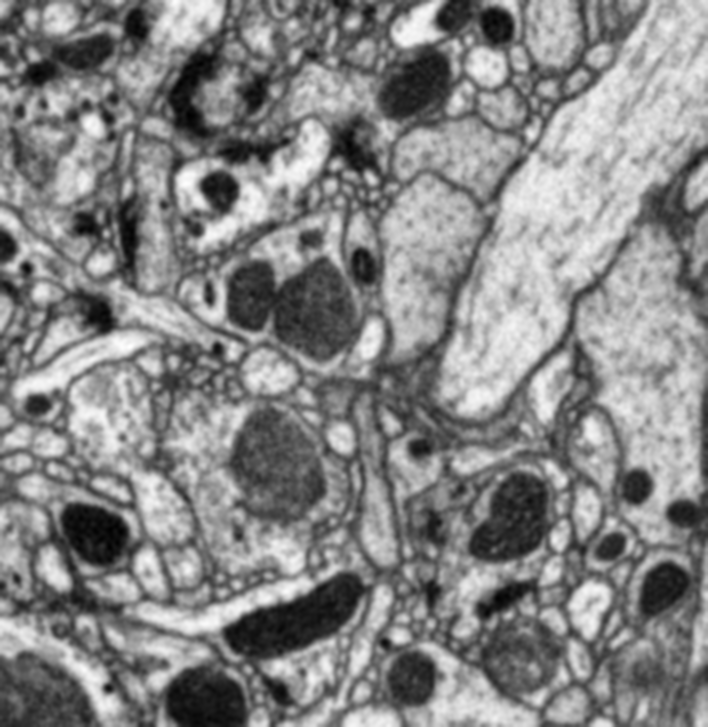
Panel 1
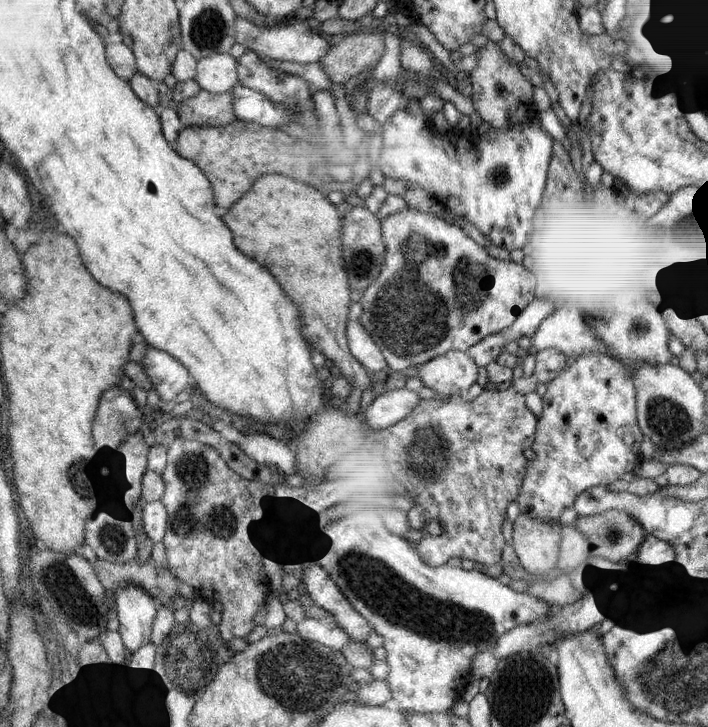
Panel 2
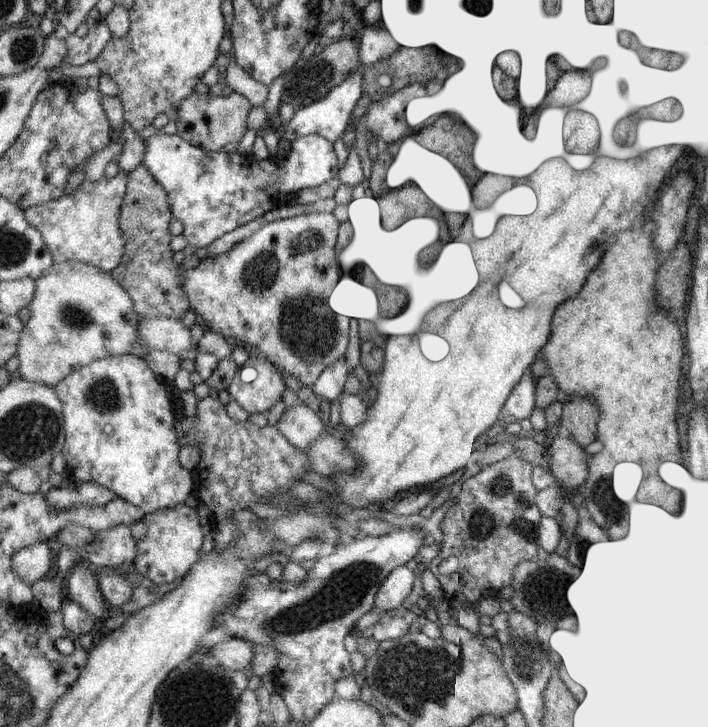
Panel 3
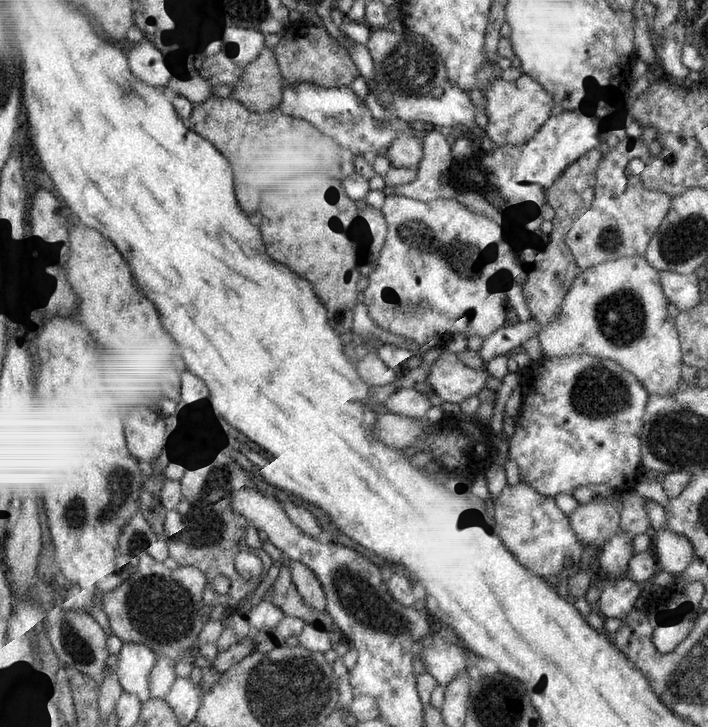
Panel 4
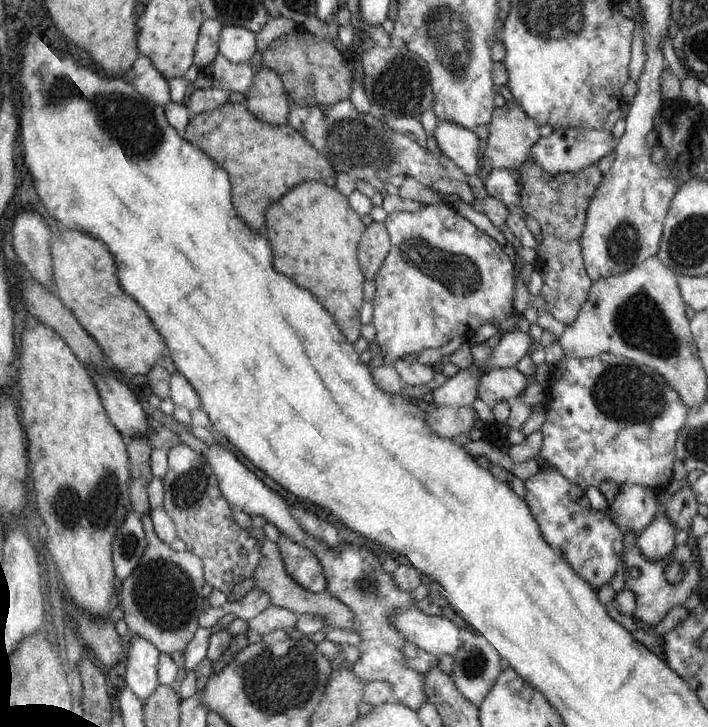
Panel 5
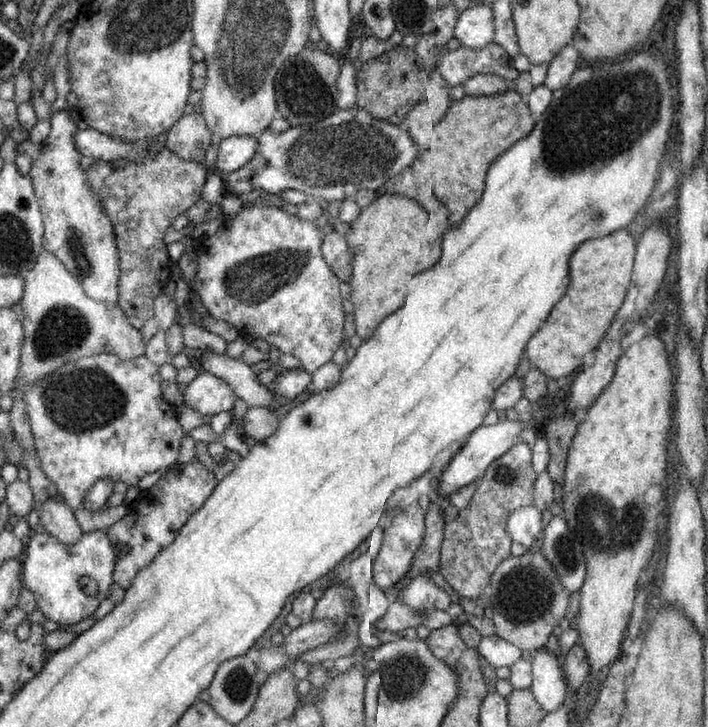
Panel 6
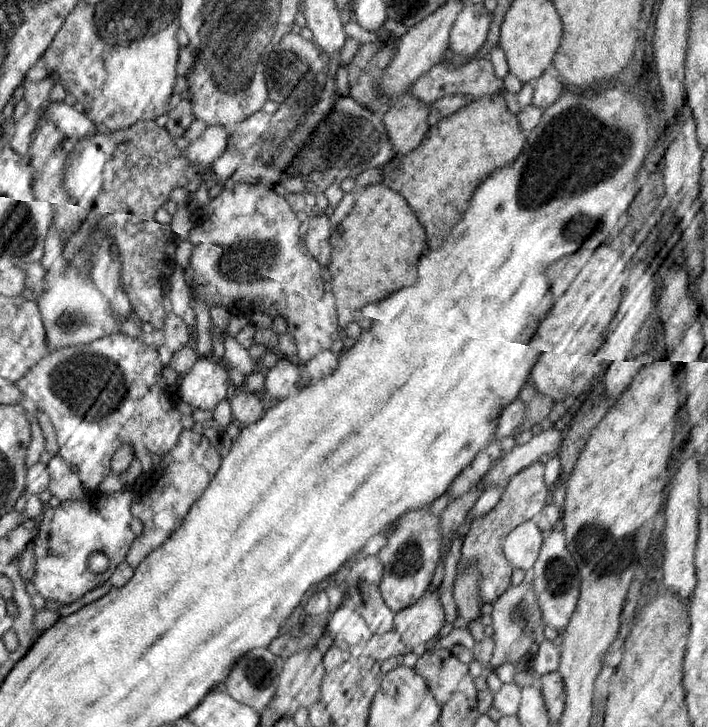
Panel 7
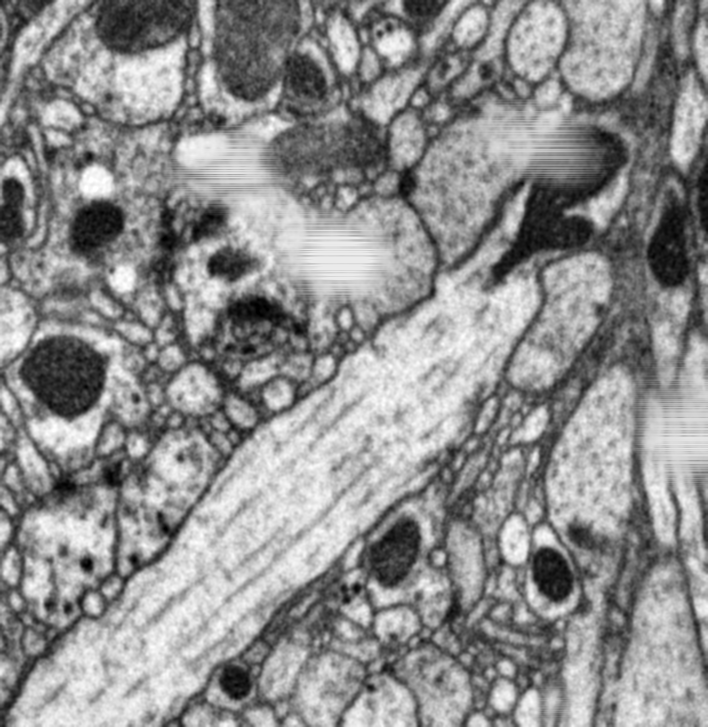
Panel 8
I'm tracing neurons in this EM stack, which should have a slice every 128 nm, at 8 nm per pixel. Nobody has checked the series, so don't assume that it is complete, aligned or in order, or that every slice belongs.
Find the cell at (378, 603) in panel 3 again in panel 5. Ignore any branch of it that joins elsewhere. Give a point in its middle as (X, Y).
(305, 569)

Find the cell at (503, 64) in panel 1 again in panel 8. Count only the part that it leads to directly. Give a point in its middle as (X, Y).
(472, 28)

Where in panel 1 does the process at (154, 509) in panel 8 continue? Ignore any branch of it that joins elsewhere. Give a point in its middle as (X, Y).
(184, 565)

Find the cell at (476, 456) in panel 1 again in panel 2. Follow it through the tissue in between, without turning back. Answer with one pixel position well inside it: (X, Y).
(273, 454)

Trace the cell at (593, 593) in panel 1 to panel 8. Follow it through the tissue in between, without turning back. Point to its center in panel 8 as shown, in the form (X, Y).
(528, 714)

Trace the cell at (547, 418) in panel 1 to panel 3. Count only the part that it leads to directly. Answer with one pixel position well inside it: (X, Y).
(522, 399)

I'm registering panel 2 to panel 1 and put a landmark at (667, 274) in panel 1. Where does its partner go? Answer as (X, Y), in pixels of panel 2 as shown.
(26, 270)

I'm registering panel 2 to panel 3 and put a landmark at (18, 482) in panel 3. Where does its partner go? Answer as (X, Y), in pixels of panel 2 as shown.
(690, 478)

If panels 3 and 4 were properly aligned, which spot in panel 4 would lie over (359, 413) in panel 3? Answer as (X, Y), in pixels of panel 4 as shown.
(352, 382)

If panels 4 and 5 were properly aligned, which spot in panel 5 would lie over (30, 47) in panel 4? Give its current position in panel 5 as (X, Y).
(18, 56)

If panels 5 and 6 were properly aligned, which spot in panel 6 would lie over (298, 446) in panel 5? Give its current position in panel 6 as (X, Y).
(403, 437)

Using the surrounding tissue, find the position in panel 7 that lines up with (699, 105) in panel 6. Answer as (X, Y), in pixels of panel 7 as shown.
(688, 119)

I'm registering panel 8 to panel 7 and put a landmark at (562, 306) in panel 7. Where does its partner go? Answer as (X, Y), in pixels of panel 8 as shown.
(562, 307)

